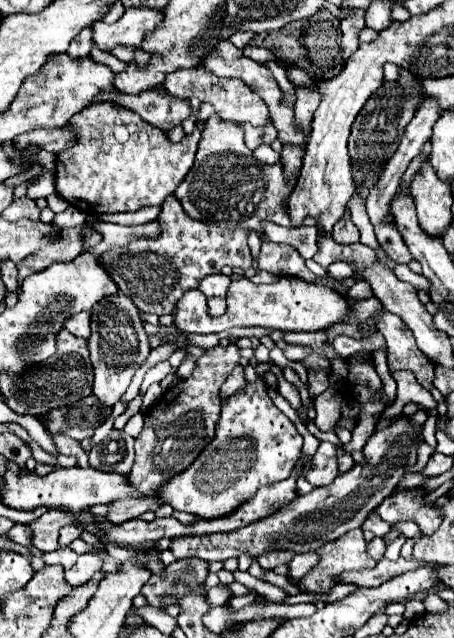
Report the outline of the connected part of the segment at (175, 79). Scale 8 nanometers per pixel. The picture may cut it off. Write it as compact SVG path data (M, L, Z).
M192 68L192 70L178 70L166 76L164 80L166 90L172 96L178 98L200 98L202 102L210 102L216 110L216 114L226 120L226 122L250 122L252 126L264 126L268 122L268 108L264 104L264 100L250 92L250 88L246 88L246 84L242 84L240 80L228 80L228 78L218 78L212 72L208 72L206 68Z

